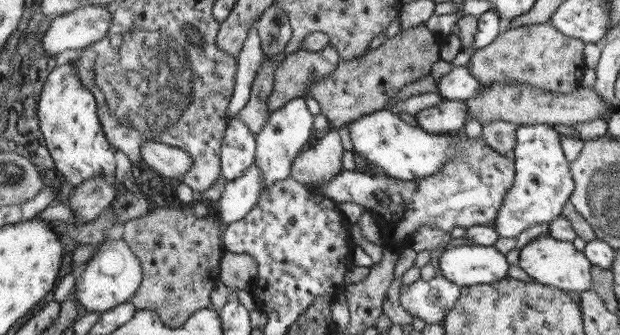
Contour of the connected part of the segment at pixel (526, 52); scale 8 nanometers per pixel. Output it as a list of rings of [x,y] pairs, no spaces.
[[[550,22],[502,28],[490,46],[470,54],[468,68],[470,74],[482,82],[482,86],[530,86],[534,90],[568,96],[582,84],[582,76],[586,72],[582,48],[582,40],[562,34]]]

